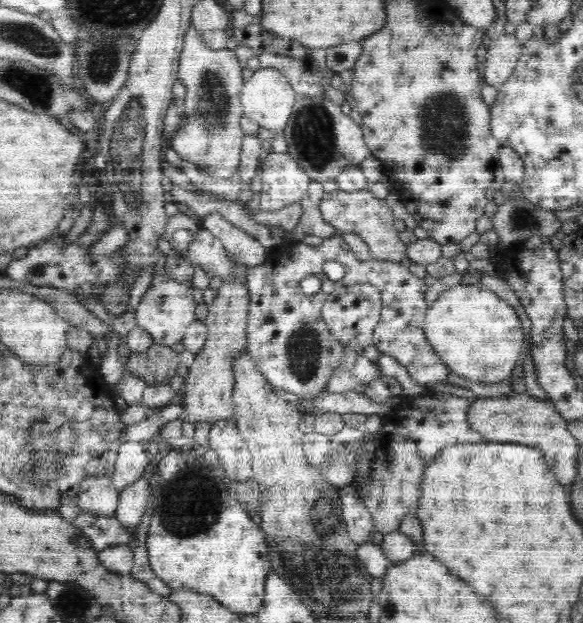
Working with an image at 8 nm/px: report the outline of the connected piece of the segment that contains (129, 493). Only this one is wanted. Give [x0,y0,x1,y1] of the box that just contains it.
[115,475,149,530]

